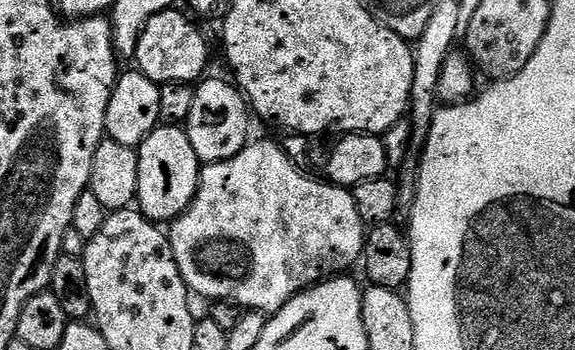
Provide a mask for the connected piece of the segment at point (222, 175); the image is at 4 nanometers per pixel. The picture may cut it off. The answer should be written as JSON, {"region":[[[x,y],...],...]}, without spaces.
{"region":[[[255,139],[248,142],[236,156],[225,162],[202,165],[199,174],[199,189],[193,198],[193,202],[187,207],[187,211],[182,216],[178,216],[176,220],[170,221],[169,224],[171,249],[175,255],[179,273],[183,281],[187,283],[188,289],[196,297],[198,297],[197,295],[204,296],[207,302],[238,304],[240,309],[243,310],[274,314],[280,312],[299,293],[306,292],[308,288],[313,288],[316,284],[322,284],[325,280],[350,273],[352,271],[350,268],[354,264],[356,267],[360,263],[368,229],[364,225],[361,214],[357,214],[354,191],[339,188],[337,185],[326,183],[322,179],[319,179],[320,181],[310,180],[299,167],[300,165],[296,161],[287,157],[286,152],[278,143],[274,144],[271,140]]]}

